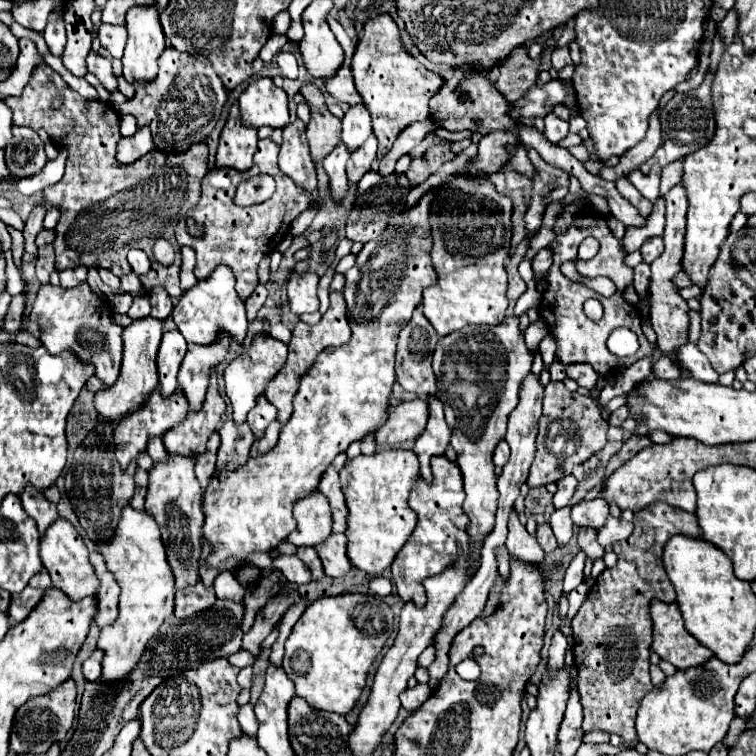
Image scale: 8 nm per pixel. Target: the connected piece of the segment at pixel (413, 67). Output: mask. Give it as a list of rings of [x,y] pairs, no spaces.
[[[380,15],[364,25],[362,39],[352,59],[352,75],[366,109],[372,115],[374,135],[378,139],[378,157],[384,157],[404,127],[430,117],[428,101],[442,87],[442,79],[424,69],[412,55],[400,47],[400,33],[390,15]]]

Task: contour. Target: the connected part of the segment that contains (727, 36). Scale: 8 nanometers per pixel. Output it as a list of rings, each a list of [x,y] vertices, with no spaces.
[[[730,9],[728,15],[724,17],[724,21],[718,25],[718,31],[720,31],[720,37],[724,39],[724,43],[732,45],[732,37],[736,35],[736,21],[738,21],[738,15],[734,9]]]

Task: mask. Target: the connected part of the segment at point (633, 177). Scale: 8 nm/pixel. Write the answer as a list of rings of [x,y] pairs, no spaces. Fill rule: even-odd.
[[[652,167],[648,175],[644,175],[642,171],[636,169],[636,171],[630,173],[628,179],[634,183],[634,187],[636,187],[646,199],[656,201],[656,197],[660,195],[660,189],[658,189],[658,185],[660,185],[660,173],[662,173],[662,167]]]

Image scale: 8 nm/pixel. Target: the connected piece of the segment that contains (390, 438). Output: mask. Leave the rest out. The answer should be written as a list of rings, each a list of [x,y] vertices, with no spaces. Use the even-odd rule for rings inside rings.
[[[414,399],[400,403],[388,415],[388,421],[374,433],[378,445],[396,445],[404,441],[414,441],[422,435],[428,419],[428,401]]]

